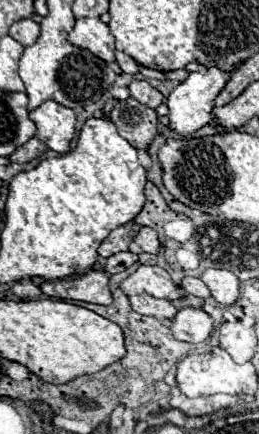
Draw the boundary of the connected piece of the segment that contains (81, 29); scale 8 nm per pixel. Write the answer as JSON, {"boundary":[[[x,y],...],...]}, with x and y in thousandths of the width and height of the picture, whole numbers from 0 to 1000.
{"boundary":[[[309,41],[293,46],[263,97],[355,120],[402,143],[440,143],[440,88],[386,41]]]}

